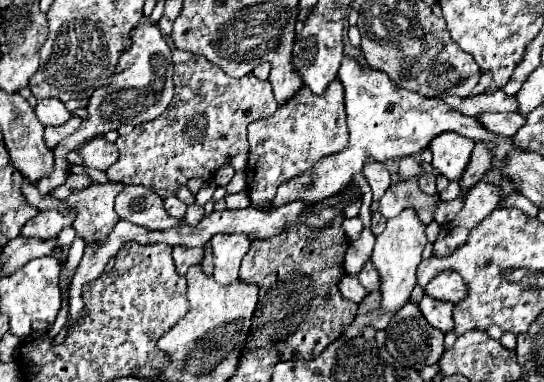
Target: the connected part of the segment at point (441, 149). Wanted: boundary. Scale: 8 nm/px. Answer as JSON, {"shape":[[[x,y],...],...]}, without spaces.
{"shape":[[[444,132],[440,136],[436,136],[430,144],[430,150],[432,150],[432,168],[436,172],[440,172],[442,176],[446,176],[448,180],[458,180],[470,160],[470,154],[472,154],[472,148],[474,148],[474,142],[470,138],[464,138],[464,136],[458,136],[456,132]]]}

